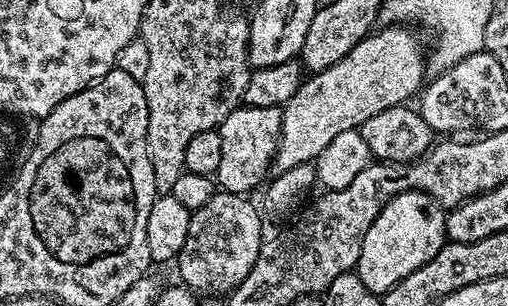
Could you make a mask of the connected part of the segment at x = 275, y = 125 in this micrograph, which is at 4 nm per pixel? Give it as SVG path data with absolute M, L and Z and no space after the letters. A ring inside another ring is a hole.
M245 105L231 111L219 132L223 139L223 156L215 174L215 181L222 190L244 195L270 176L277 144L281 138L281 109ZM265 177L265 178L264 178Z

